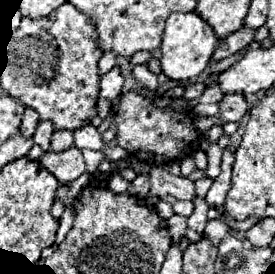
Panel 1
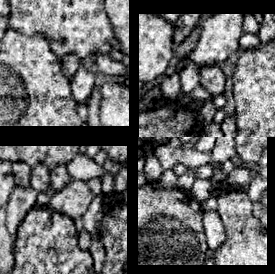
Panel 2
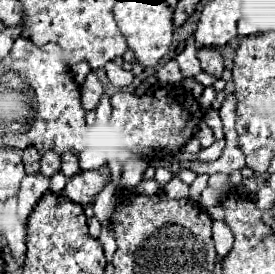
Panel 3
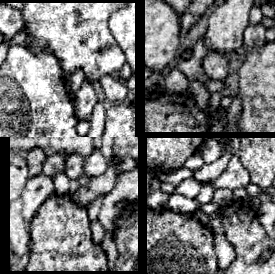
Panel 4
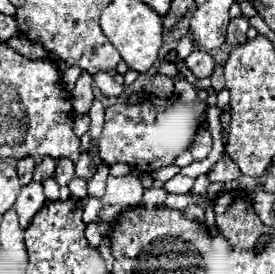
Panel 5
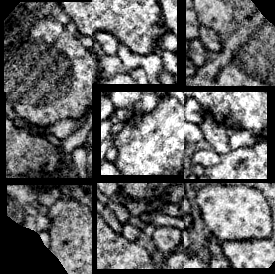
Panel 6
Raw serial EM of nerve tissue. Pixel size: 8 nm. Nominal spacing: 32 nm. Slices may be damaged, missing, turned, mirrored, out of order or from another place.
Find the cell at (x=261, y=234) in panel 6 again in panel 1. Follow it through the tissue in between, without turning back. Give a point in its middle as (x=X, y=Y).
(x=189, y=42)

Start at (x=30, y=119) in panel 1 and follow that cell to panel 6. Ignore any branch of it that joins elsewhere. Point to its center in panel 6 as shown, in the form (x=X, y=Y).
(x=212, y=43)

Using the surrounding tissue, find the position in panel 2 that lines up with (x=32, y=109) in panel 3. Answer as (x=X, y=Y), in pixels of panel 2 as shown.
(x=23, y=98)

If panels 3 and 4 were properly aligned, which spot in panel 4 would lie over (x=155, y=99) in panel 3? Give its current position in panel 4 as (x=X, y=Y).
(x=159, y=106)

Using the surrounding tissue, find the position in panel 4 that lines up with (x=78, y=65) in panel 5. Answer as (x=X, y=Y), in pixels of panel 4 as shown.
(x=83, y=63)

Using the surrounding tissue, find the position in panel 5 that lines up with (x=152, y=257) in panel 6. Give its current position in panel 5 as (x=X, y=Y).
(x=224, y=59)

